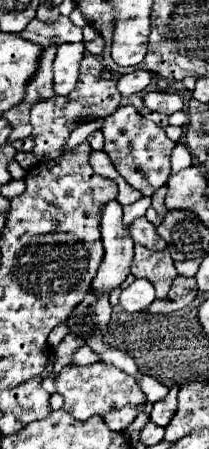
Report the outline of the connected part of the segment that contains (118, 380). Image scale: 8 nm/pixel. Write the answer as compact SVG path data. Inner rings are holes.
M90 364L90 366L64 366L60 374L54 378L56 392L64 396L64 410L70 412L76 420L88 420L94 414L106 414L108 410L118 410L130 404L132 408L146 408L146 394L138 388L136 380L110 364Z

